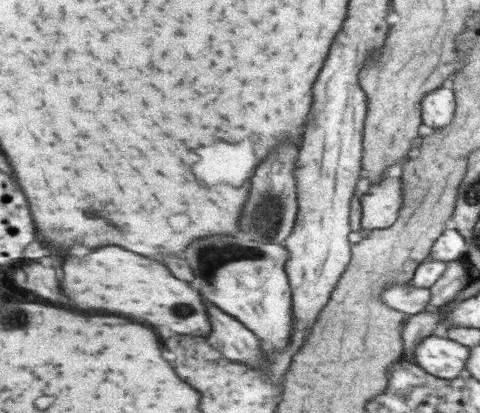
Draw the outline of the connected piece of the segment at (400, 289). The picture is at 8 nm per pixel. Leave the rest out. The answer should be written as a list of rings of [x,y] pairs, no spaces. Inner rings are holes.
[[[409,283],[389,284],[381,292],[380,298],[388,308],[410,316],[428,310],[430,292],[429,288],[415,288]]]

